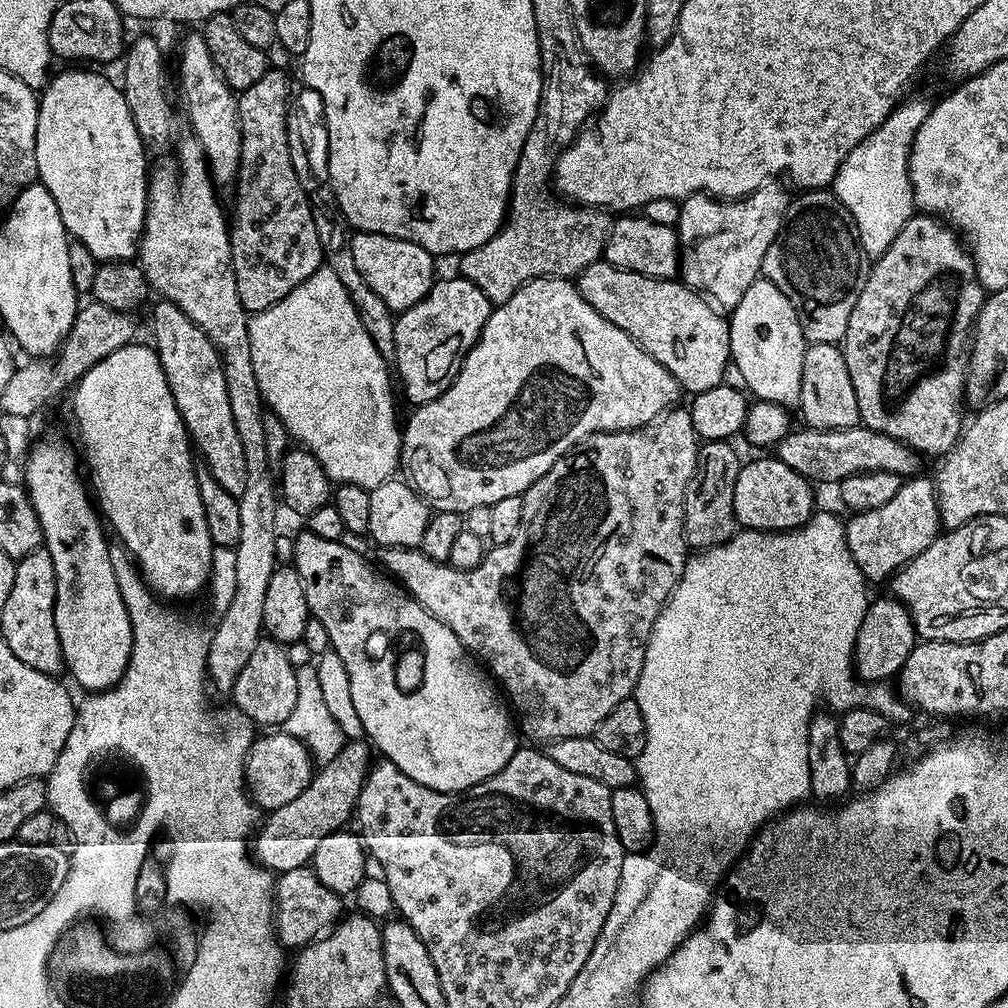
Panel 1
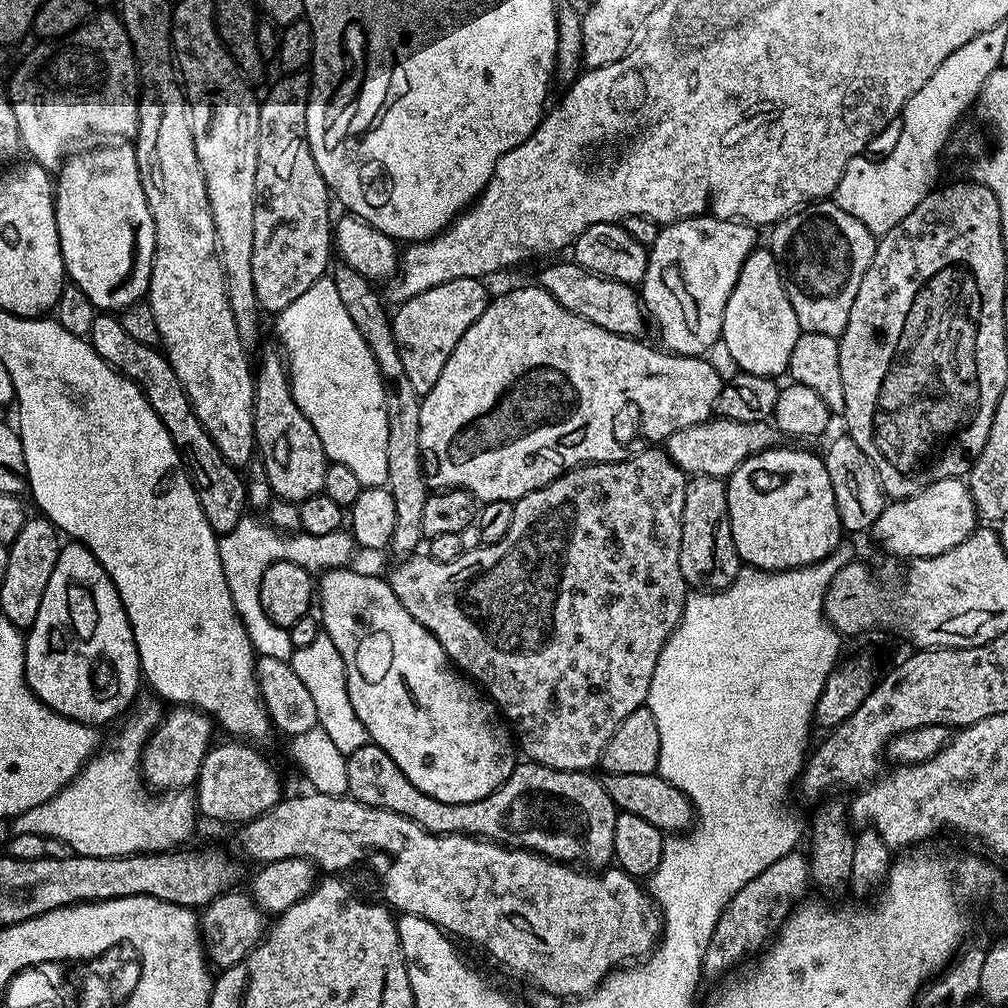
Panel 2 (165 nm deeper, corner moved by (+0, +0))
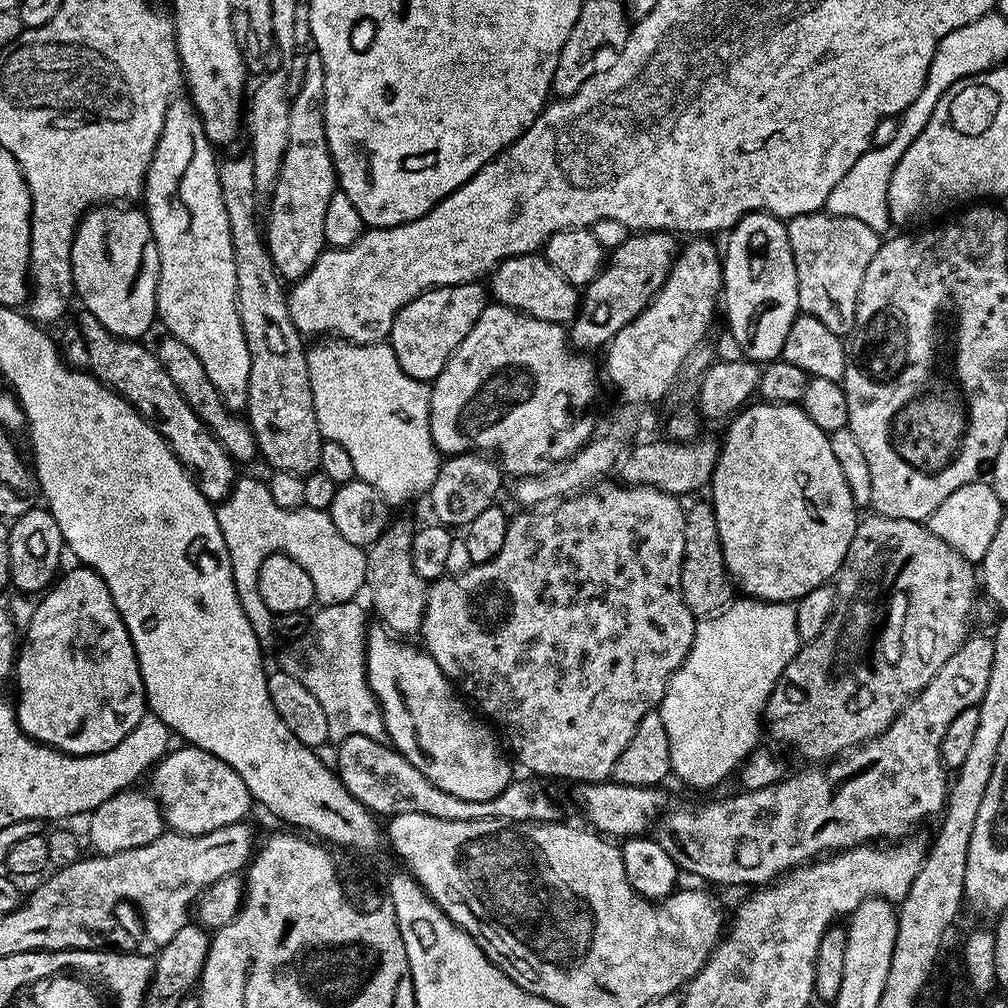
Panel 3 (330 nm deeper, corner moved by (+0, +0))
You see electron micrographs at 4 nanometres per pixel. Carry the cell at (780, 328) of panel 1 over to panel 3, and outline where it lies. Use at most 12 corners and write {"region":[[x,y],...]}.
{"region":[[744,216],[722,252],[727,331],[780,356],[800,312],[788,225]]}

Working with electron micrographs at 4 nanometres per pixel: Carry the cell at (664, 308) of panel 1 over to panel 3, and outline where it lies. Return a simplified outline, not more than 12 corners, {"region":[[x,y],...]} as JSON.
{"region":[[543,254],[490,273],[495,303],[571,325],[581,293]]}

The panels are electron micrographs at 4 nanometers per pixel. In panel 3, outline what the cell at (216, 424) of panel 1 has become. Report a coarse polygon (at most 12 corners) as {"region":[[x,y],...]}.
{"region":[[174,98],[142,193],[156,314],[248,405],[217,149]]}

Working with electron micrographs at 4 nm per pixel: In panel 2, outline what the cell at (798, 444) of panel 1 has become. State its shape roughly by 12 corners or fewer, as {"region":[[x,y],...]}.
{"region":[[709,418],[666,441],[689,477],[727,478],[781,447],[775,423]]}

